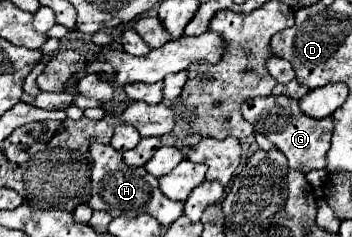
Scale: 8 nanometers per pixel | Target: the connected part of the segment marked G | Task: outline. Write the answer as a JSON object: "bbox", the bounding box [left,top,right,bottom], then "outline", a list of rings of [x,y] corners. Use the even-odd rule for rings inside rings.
{"bbox":[241,96,333,174],"outline":[[[265,96],[265,98],[251,98],[241,104],[243,118],[253,126],[257,134],[263,134],[269,138],[277,150],[281,150],[289,166],[293,170],[299,170],[303,174],[311,170],[321,170],[327,166],[327,150],[331,146],[331,134],[333,134],[333,118],[309,118],[299,110],[299,102],[289,96]]]}

